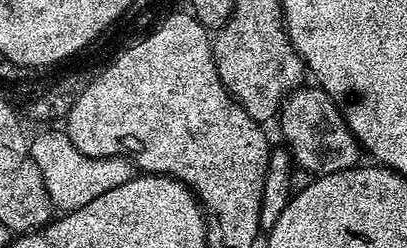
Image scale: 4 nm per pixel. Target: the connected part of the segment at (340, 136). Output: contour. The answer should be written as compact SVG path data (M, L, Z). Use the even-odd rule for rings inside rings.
M308 84L289 93L278 113L278 125L293 163L313 176L357 167L362 149L348 128L340 108L319 86Z

